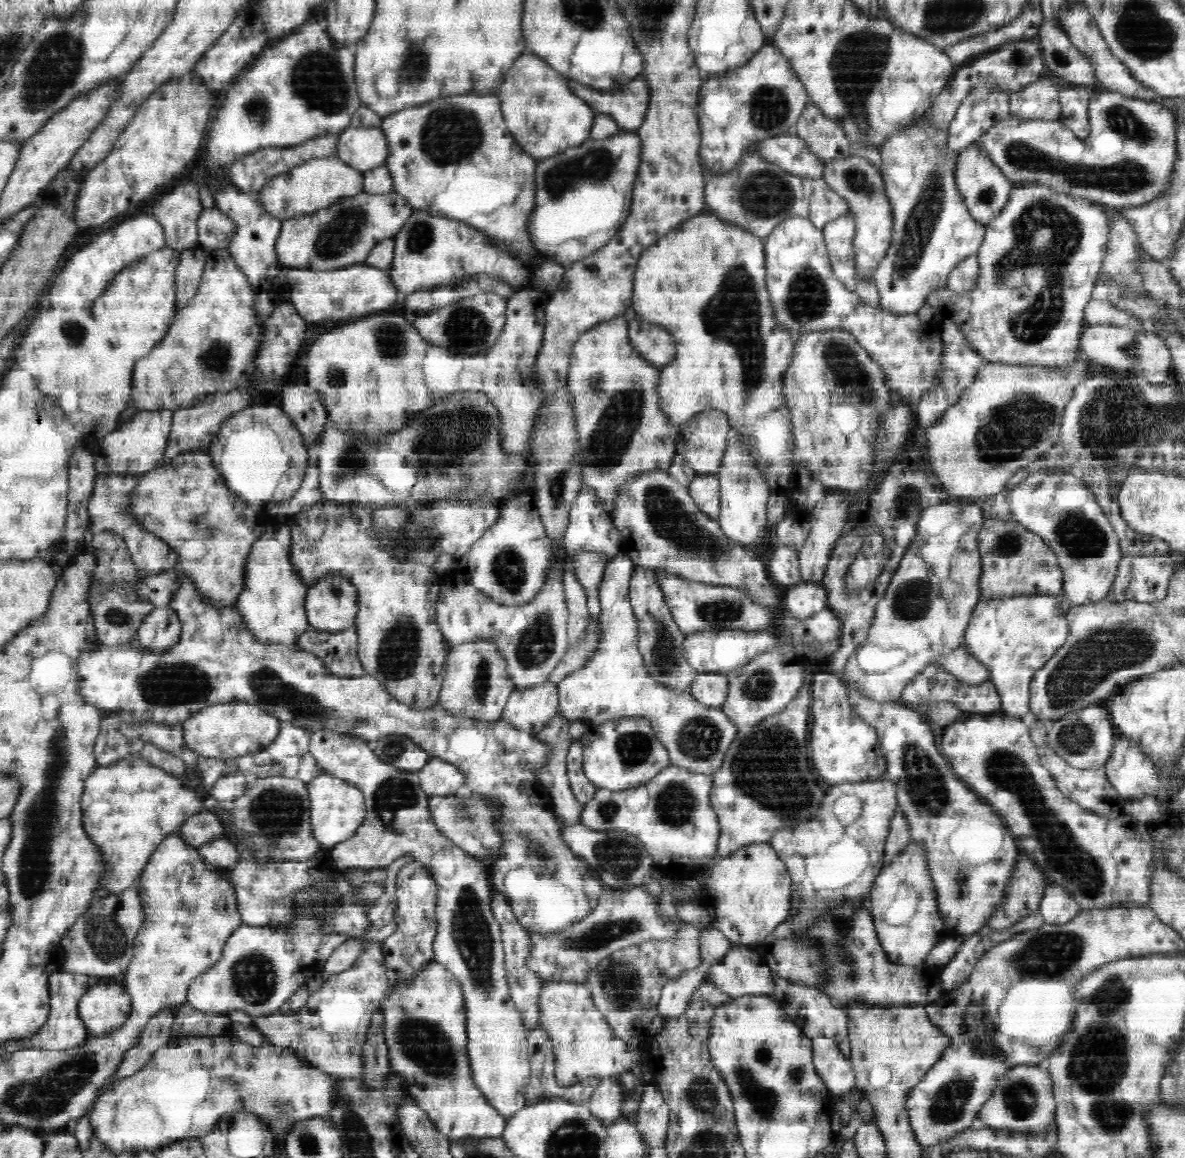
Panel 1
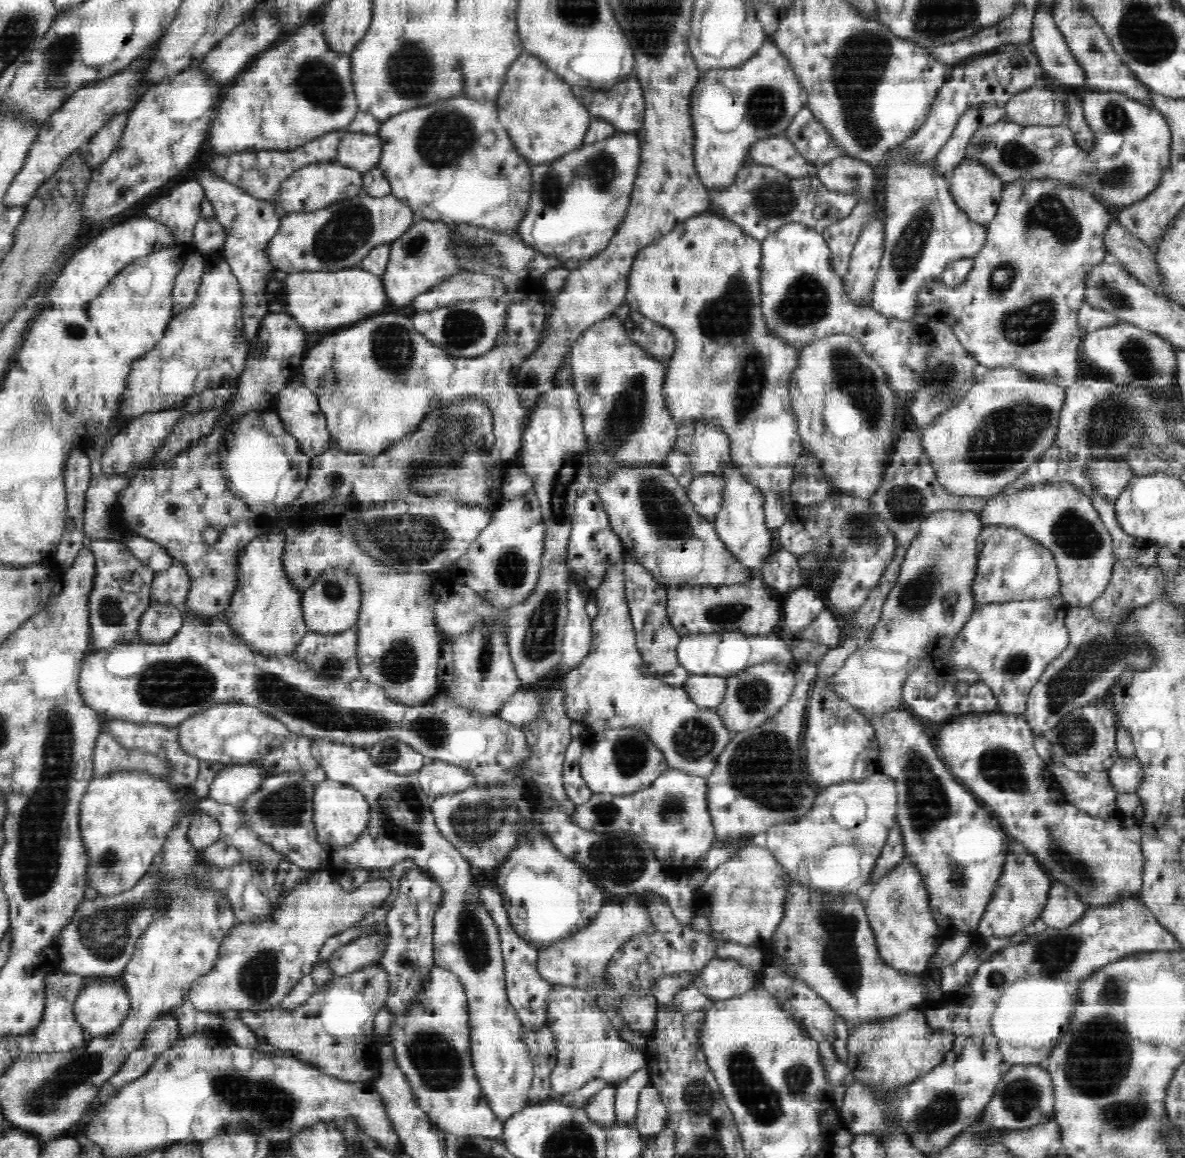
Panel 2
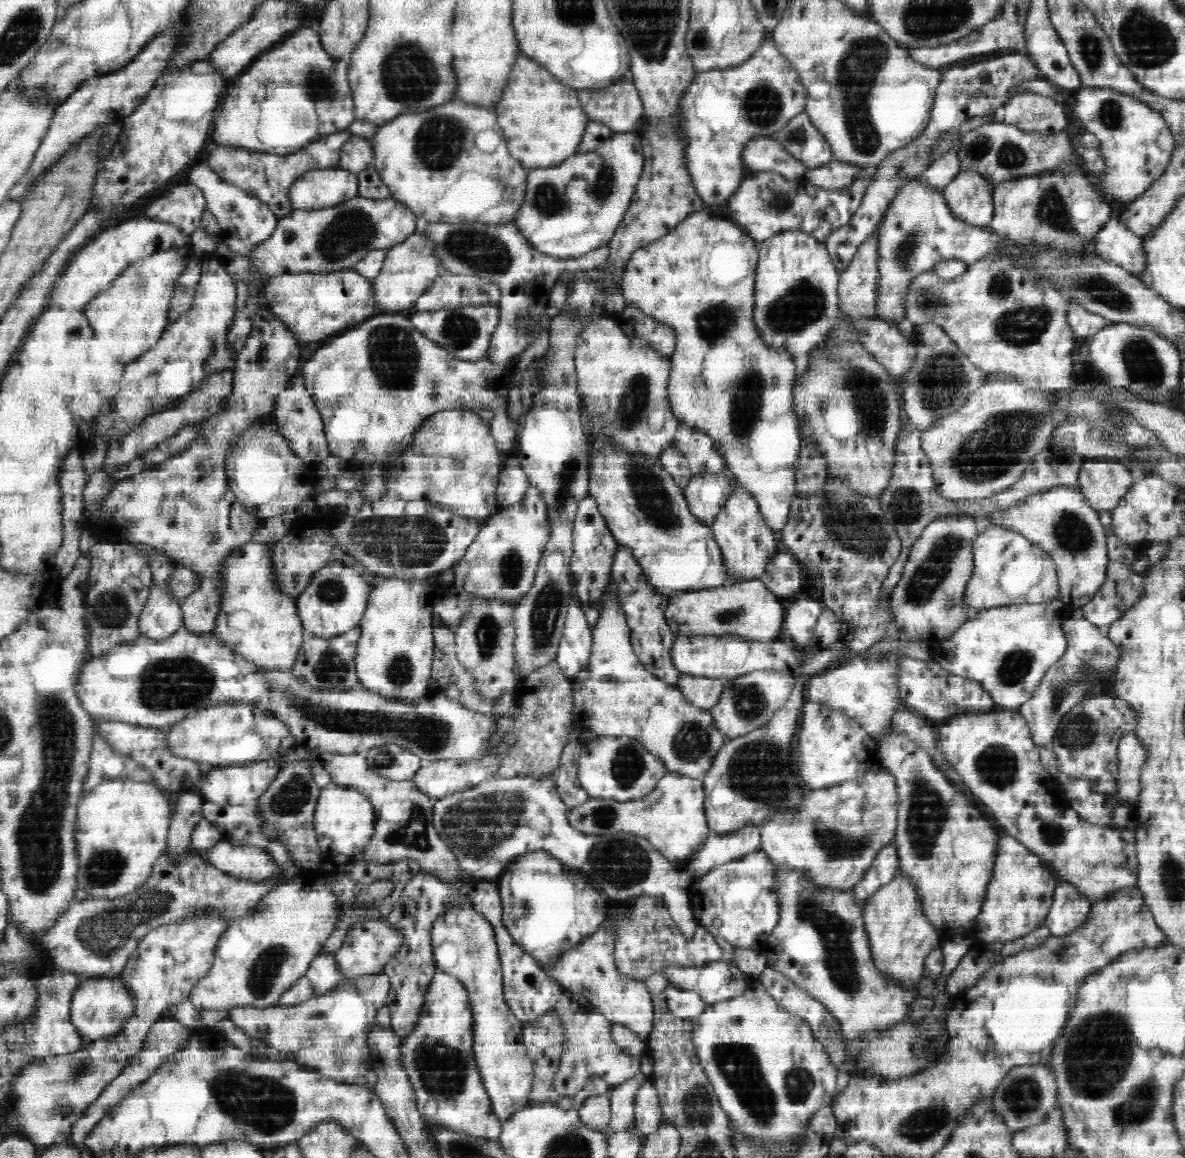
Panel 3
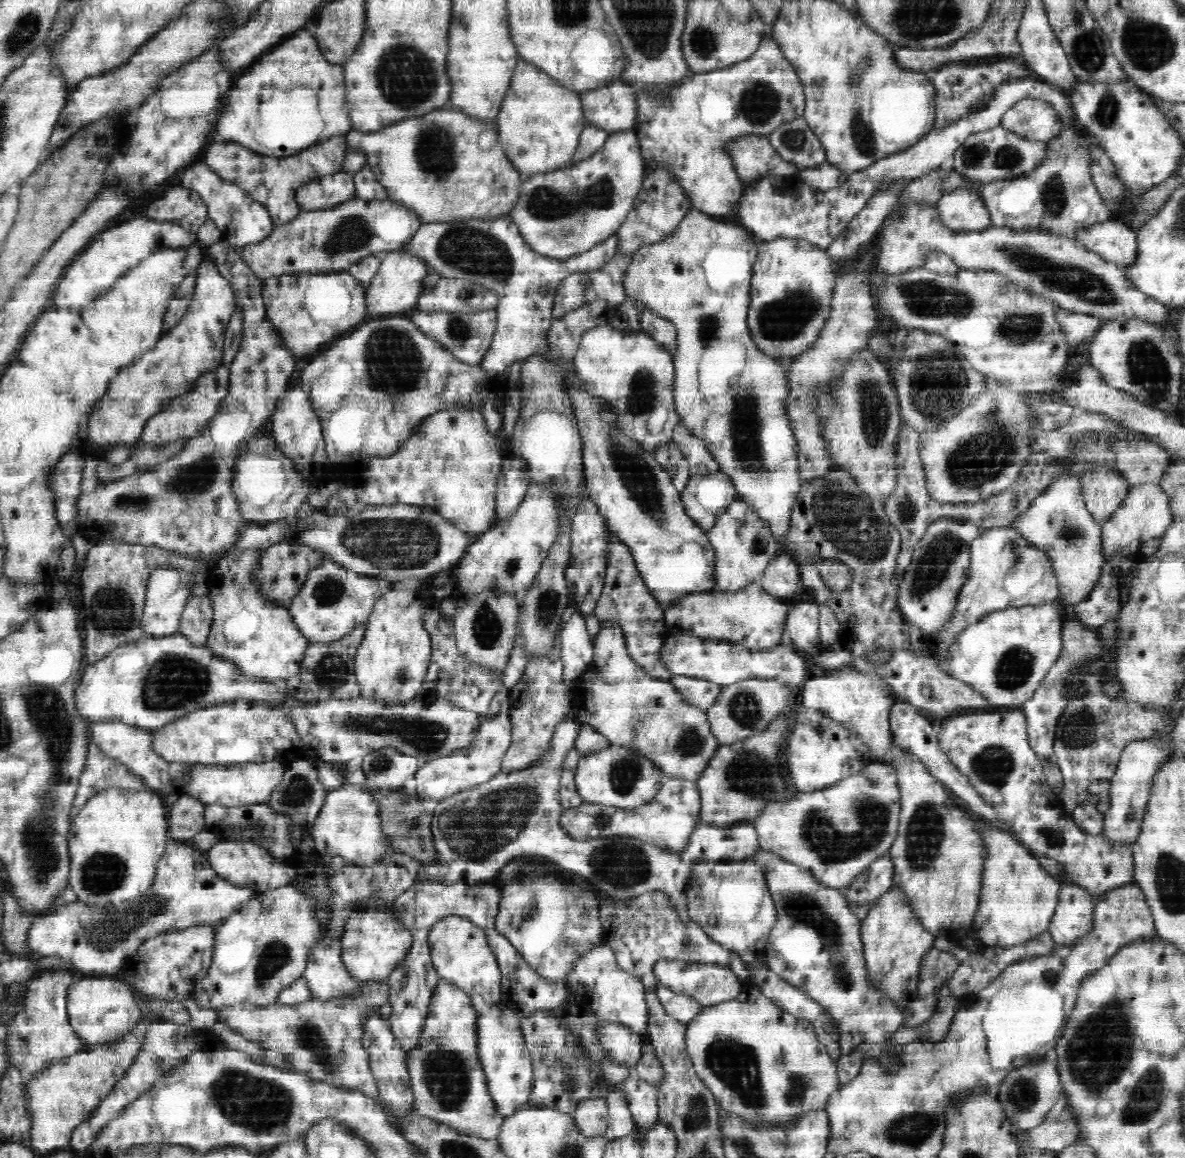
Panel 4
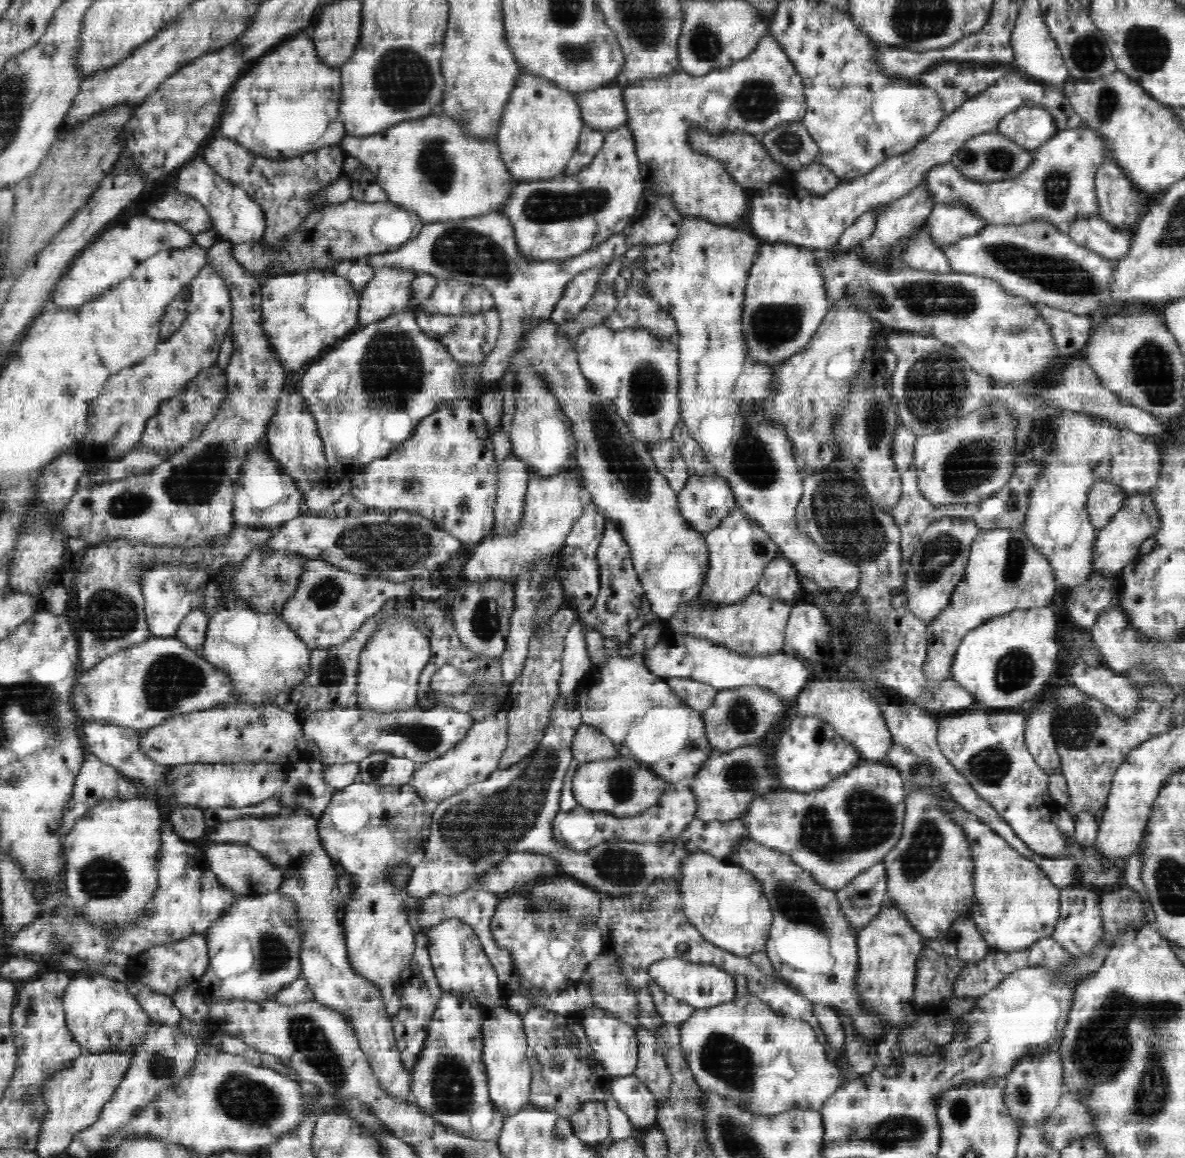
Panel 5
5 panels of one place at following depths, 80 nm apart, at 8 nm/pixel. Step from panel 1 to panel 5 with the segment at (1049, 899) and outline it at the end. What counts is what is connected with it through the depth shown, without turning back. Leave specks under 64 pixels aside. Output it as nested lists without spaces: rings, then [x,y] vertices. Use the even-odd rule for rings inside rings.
[[[1078,884],[1060,890],[1059,918],[1052,937],[1071,955],[1089,954],[1097,946],[1097,940],[1102,933],[1099,898],[1090,886]]]

